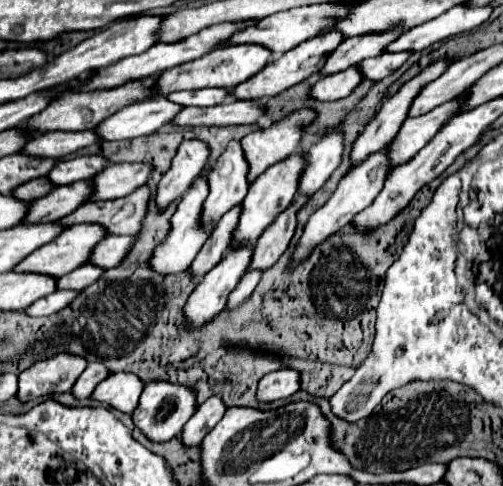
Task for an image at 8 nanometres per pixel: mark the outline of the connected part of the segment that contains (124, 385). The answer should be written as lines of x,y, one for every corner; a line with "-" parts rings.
117,374
117,376
105,378
95,388
91,398
103,406
111,406
119,412
131,414
139,404
141,392
143,392
143,386
139,384
139,378
135,374

